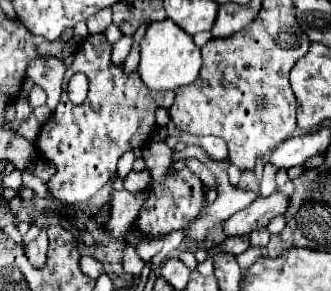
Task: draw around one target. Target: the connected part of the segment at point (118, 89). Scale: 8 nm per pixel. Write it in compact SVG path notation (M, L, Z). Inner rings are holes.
M100 33L98 35L88 35L84 41L78 43L78 49L74 53L74 63L68 67L66 77L64 77L64 85L68 87L68 81L70 81L70 77L74 73L84 73L88 77L88 81L90 81L88 99L82 105L72 105L70 99L68 99L68 93L64 89L58 107L54 109L50 119L42 125L40 135L36 139L38 153L46 161L56 165L56 175L48 181L50 195L54 199L66 203L66 205L86 203L98 189L102 189L116 175L118 159L126 151L146 145L146 141L150 139L150 135L156 129L156 109L158 107L168 109L174 103L174 91L170 91L170 93L154 93L152 89L146 89L146 85L142 85L142 79L138 77L138 73L126 73L122 65L112 63L110 55L112 55L112 45Z

